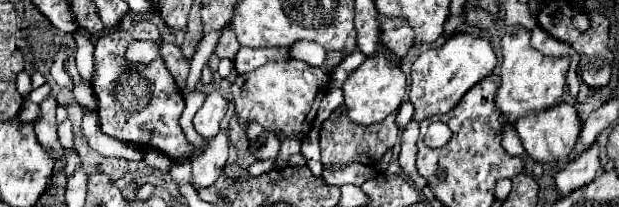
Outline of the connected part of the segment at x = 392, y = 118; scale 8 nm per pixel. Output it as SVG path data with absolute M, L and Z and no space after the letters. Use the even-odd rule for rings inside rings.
M342 105L321 124L319 135L322 163L326 167L342 167L342 165L350 165L350 163L376 165L386 155L386 151L390 151L396 145L398 125L396 125L396 115L388 115L382 123L374 123L368 127L354 125L346 115L346 107Z

